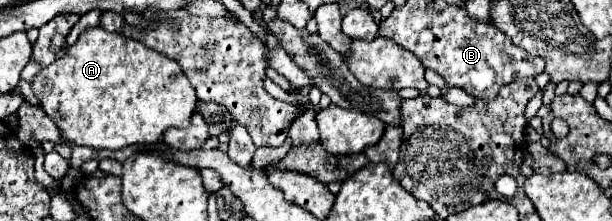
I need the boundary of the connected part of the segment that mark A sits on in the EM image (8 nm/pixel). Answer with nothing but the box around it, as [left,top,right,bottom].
[31,25,197,149]

